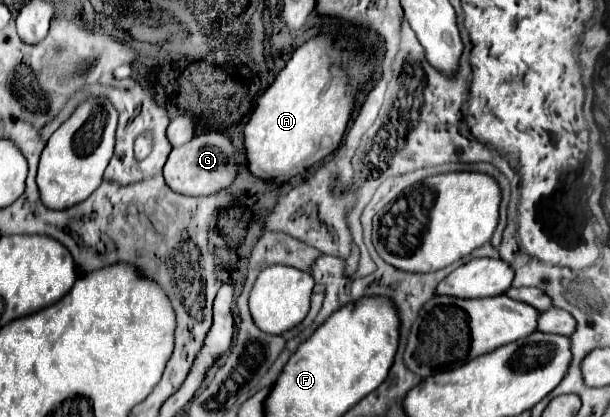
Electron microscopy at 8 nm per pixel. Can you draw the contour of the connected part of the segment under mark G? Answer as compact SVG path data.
M201 132L185 146L173 148L169 160L163 168L165 182L171 186L173 192L185 196L211 196L221 190L227 190L239 174L241 154L233 146L233 142L223 136L221 132Z

